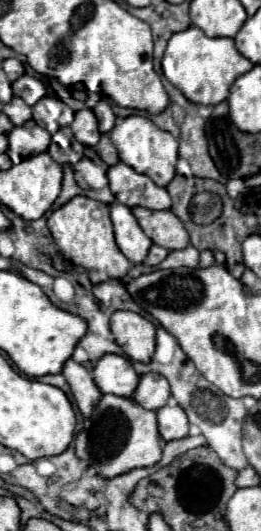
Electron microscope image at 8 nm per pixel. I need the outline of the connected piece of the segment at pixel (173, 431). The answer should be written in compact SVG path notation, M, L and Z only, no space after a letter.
M167 403L157 411L159 419L159 433L163 441L183 439L189 433L189 421L185 411L177 403Z

